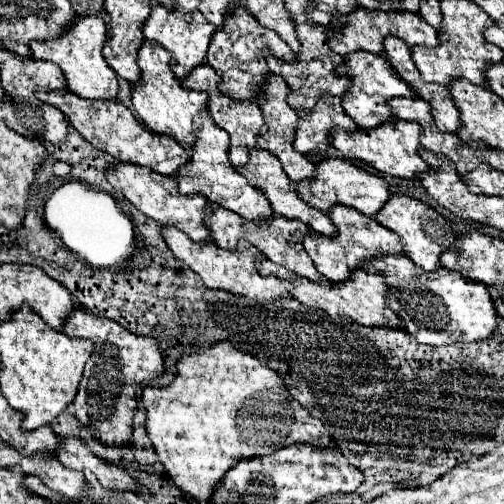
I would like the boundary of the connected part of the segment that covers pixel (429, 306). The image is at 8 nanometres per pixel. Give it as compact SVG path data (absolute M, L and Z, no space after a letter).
M377 255L377 259L363 265L367 273L385 277L389 287L389 309L401 319L403 329L425 345L449 345L449 343L473 343L487 339L497 325L497 311L483 283L465 279L459 271L421 271L405 255Z

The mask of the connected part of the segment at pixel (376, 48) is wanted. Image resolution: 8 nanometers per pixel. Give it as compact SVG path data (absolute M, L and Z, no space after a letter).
M359 7L359 11L351 11L349 15L339 19L339 37L335 37L335 27L329 23L327 25L327 41L329 47L339 53L347 55L353 51L369 51L369 53L379 53L383 55L383 37L385 35L397 35L399 39L407 41L407 45L423 45L423 47L437 47L437 31L421 17L421 15L409 15L409 11L365 11Z

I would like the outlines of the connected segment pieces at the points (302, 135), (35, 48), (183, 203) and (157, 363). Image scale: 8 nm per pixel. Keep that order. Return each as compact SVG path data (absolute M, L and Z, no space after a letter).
M321 95L313 111L297 111L299 125L295 129L293 147L299 153L311 151L327 151L329 145L329 131L345 129L355 131L357 125L349 119L341 109L341 99L333 95Z
M77 15L71 25L65 27L65 33L57 39L47 41L33 41L31 57L37 61L51 61L55 63L63 75L69 91L83 99L115 99L117 95L117 75L115 71L105 63L103 57L103 45L107 41L107 29L105 21L101 17L93 15Z
M111 163L107 167L107 181L121 191L129 203L133 203L139 211L155 219L159 225L173 225L187 233L193 241L205 241L209 239L209 229L205 229L205 215L207 211L207 199L203 195L181 195L177 191L177 181L167 179L167 175L161 175L149 167L139 167L135 163Z
M75 307L65 321L63 333L69 337L91 339L95 343L95 351L85 365L85 373L79 385L79 391L73 399L75 417L89 427L93 433L99 435L103 445L121 447L129 443L133 433L133 417L137 411L135 391L141 381L155 379L163 375L163 357L159 345L153 337L135 335L123 329L119 323L111 319L97 317L83 307Z

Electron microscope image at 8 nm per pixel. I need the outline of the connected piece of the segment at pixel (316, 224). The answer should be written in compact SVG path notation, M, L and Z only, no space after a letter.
M253 147L253 151L249 151L249 163L241 165L241 167L235 167L235 171L239 171L253 187L261 189L261 193L269 199L275 213L285 215L287 219L299 219L299 221L307 223L307 227L315 229L321 235L333 235L335 233L335 227L333 227L333 223L331 223L331 219L327 215L321 215L321 211L313 211L313 207L309 207L305 201L299 199L295 187L293 187L295 183L289 181L289 177L285 175L279 159L275 155L271 155L269 151Z

